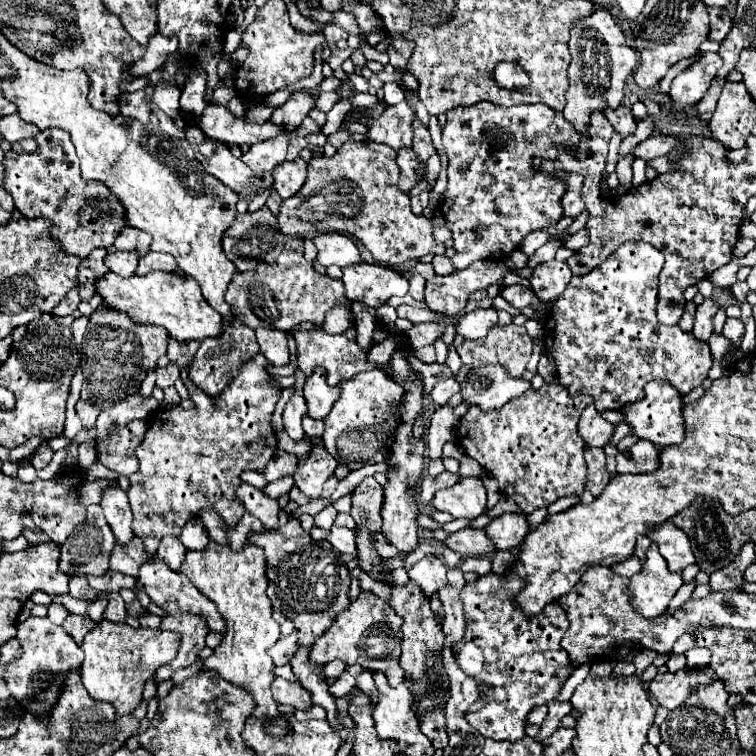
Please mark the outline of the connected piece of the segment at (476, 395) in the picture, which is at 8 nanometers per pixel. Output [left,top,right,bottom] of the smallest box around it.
[461,365,529,411]

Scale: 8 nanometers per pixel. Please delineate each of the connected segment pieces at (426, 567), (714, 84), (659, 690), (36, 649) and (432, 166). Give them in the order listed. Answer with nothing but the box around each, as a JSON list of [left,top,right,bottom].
[[409,555,447,597],[697,77,723,123],[649,667,717,709],[3,617,83,715],[425,155,441,187]]

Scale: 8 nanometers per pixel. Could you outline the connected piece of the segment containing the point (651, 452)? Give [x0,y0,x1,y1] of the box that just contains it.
[617,441,659,473]

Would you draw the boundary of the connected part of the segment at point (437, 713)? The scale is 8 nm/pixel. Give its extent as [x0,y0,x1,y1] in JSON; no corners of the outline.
[419,707,447,749]

